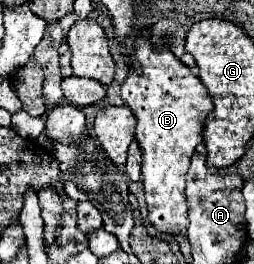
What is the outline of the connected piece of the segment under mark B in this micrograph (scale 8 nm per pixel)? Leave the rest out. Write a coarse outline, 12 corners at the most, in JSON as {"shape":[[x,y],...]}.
{"shape":[[137,40],[137,118],[147,218],[187,234],[185,174],[213,112],[171,52]]}

